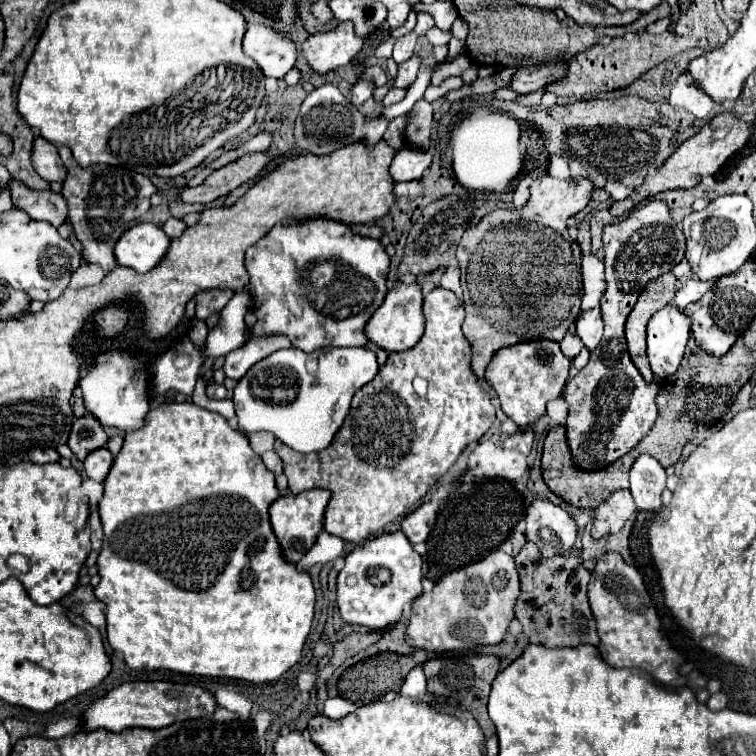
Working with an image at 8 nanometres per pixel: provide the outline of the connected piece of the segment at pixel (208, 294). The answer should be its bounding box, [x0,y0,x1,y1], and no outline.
[196,290,234,320]

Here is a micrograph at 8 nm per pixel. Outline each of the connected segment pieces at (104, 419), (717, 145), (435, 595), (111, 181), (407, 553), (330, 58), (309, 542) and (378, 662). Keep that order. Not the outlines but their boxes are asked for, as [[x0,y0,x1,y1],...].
[[78,350,150,432],[608,114,750,218],[406,550,520,652],[58,146,160,272],[336,530,422,630],[302,22,364,76],[270,490,330,564],[336,652,422,706]]

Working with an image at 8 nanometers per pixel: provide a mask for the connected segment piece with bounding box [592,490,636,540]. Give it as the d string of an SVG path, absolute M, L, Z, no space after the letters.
M616 490L604 504L596 508L592 538L602 538L608 532L618 532L634 512L634 502L628 490Z

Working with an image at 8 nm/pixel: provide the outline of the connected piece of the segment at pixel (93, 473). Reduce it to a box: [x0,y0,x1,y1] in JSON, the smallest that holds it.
[84,448,112,482]

